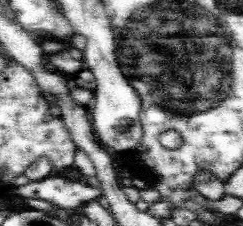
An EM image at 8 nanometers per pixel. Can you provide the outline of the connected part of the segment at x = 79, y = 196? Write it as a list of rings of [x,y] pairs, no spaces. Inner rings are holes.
[[[46,178],[40,182],[30,182],[26,186],[20,186],[16,194],[24,198],[44,200],[60,210],[78,210],[82,204],[102,198],[100,188],[84,186],[80,182],[68,184],[68,180],[64,178]]]

